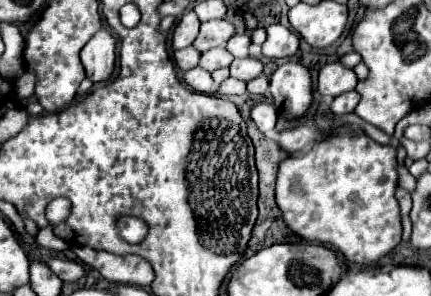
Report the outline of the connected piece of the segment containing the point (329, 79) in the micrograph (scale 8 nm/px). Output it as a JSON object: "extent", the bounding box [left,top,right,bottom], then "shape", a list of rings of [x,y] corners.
{"extent":[318,63,358,97],"shape":[[[326,63],[318,73],[318,93],[338,97],[346,91],[352,91],[356,87],[358,79],[352,69],[344,67],[342,63]]]}

